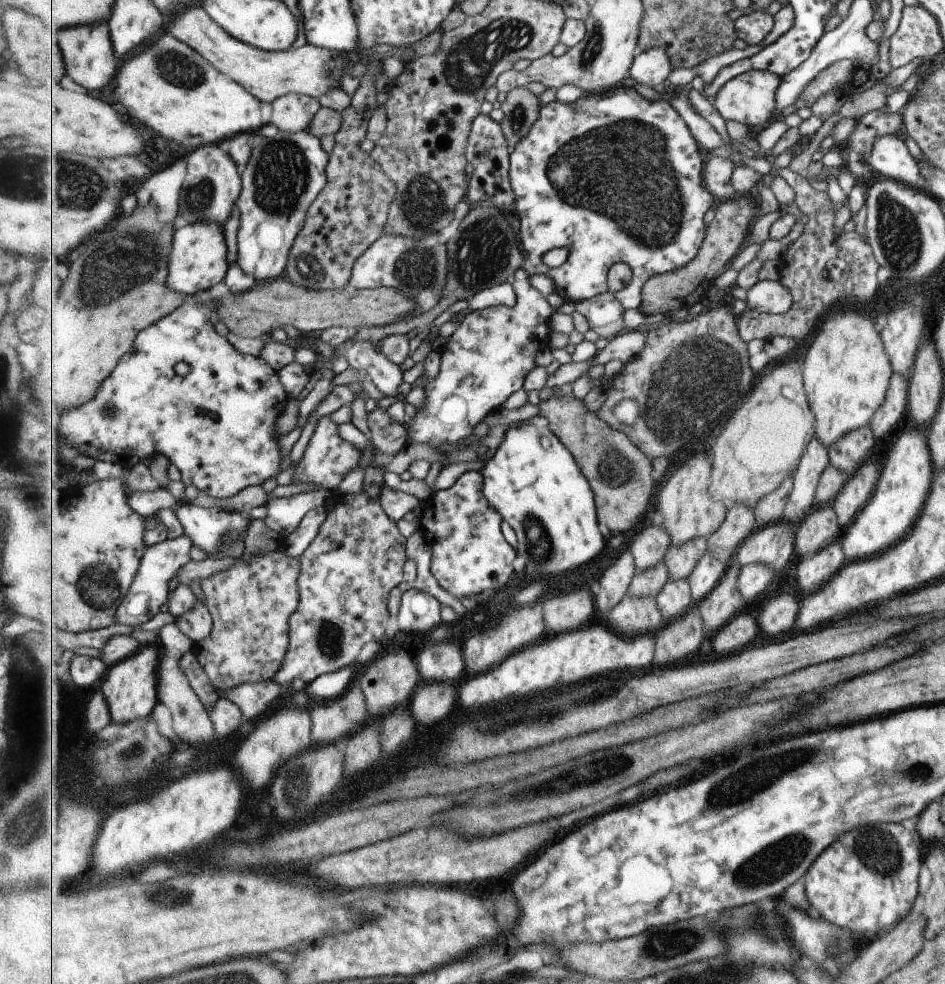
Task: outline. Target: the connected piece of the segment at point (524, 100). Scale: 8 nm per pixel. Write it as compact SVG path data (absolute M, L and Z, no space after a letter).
M530 86L517 87L507 96L501 106L505 114L502 124L514 150L537 125L542 108L539 96L532 93Z

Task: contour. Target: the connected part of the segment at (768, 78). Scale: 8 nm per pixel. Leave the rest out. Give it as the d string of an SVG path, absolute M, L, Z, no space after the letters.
M752 70L730 80L714 100L714 106L725 121L737 121L752 130L763 129L779 119L776 110L781 85L782 77L774 72Z

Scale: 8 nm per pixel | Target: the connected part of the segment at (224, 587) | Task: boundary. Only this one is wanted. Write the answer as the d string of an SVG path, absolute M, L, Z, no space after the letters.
M284 548L278 552L264 554L260 558L244 560L241 556L233 559L234 566L226 572L210 576L201 582L206 598L210 600L209 608L212 612L215 628L210 638L197 644L198 660L205 667L212 683L218 691L234 690L244 684L266 682L282 670L286 662L286 654L290 652L290 618L298 613L302 598L298 578L302 574L300 558L290 558Z

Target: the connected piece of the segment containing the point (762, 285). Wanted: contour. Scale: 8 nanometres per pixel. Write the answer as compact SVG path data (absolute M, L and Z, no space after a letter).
M766 280L756 284L748 293L751 310L768 314L788 314L794 308L794 294L782 281Z

